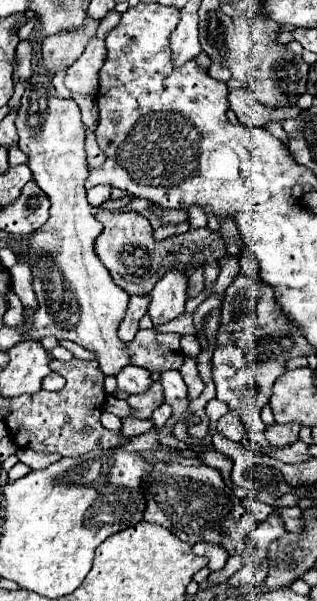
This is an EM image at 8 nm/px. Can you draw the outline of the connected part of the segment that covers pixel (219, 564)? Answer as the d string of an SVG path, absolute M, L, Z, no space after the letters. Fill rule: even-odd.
M199 543L199 545L195 545L195 547L199 547L201 549L201 555L205 555L205 557L209 557L209 563L207 563L207 567L211 569L211 571L221 571L223 567L225 567L225 561L227 561L227 551L223 549L223 547L217 547L217 545L211 545L211 543Z

